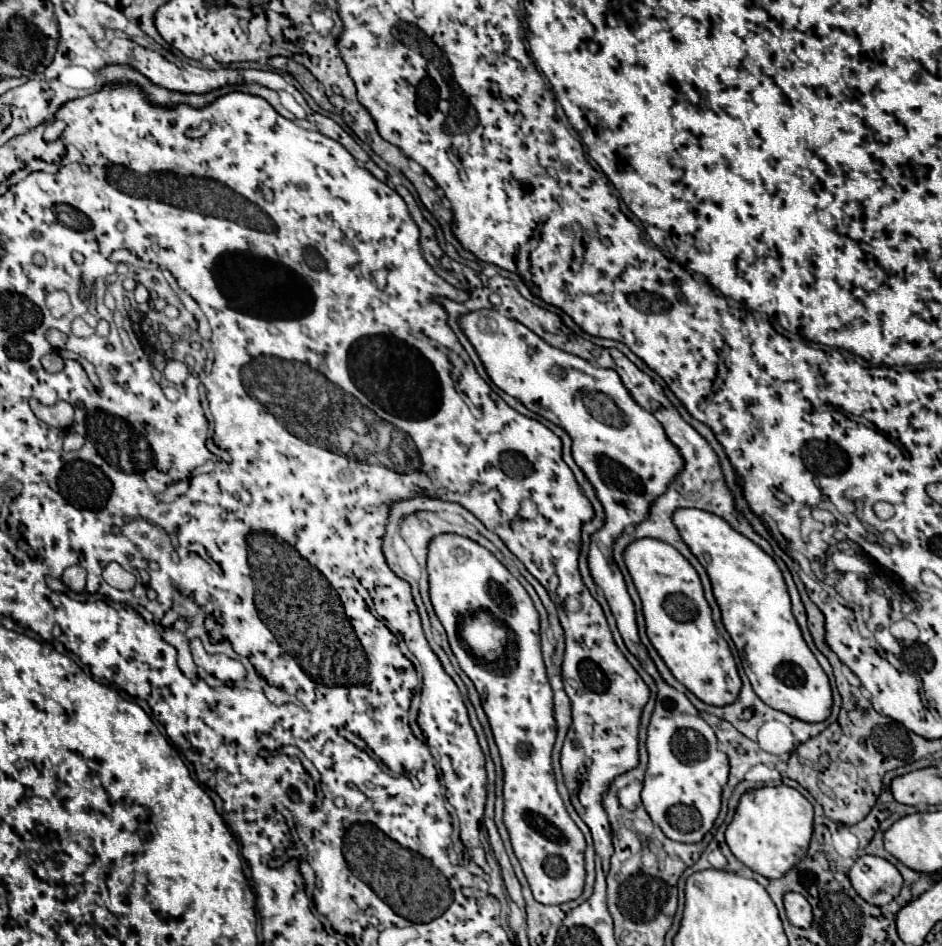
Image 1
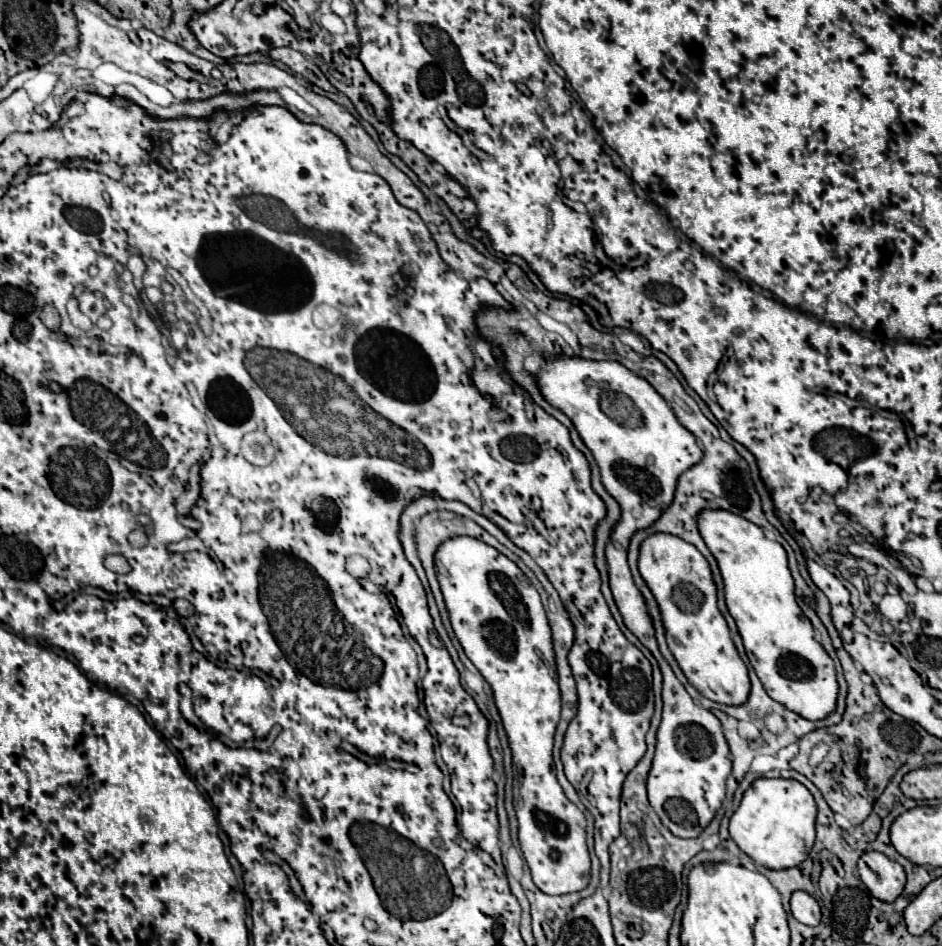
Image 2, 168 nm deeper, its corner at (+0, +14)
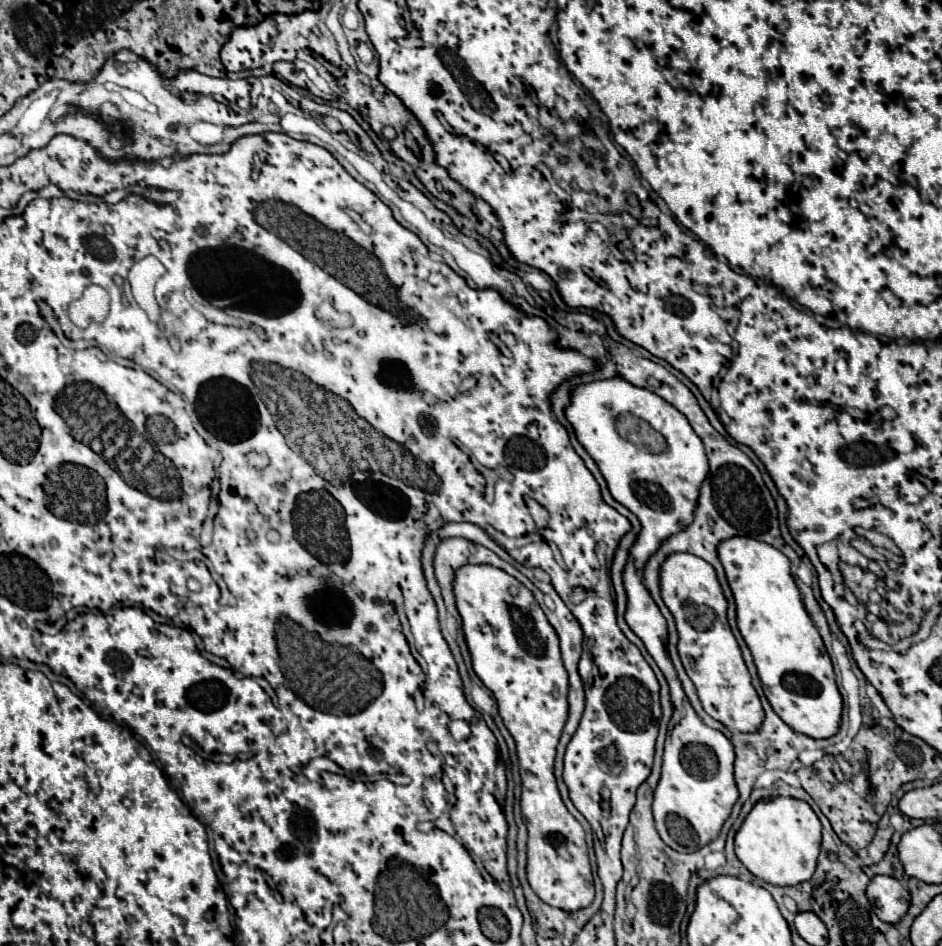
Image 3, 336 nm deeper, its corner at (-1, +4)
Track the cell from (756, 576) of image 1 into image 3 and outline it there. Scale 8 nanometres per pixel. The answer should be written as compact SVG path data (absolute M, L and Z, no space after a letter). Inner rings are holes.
M731 537L717 547L737 607L737 627L753 655L765 697L775 713L795 731L813 739L831 737L841 723L843 699L825 645L809 619L791 577L789 559L769 543Z

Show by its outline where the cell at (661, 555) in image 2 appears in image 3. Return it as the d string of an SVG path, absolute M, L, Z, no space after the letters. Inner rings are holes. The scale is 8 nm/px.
M669 555L659 567L661 599L675 617L679 633L677 651L685 673L693 681L703 709L731 731L751 733L763 721L763 707L751 685L741 649L727 625L727 601L715 569L697 555Z

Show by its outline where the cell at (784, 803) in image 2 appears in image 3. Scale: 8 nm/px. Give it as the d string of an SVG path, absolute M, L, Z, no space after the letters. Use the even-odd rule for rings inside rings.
M793 797L761 799L753 805L735 835L735 855L761 881L799 885L815 873L821 847L821 821L809 803Z

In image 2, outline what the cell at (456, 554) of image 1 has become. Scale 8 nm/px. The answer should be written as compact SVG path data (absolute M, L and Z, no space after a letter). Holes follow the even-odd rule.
M454 537L454 541L446 541L446 545L438 549L434 563L436 563L436 575L444 593L444 601L450 613L454 633L460 645L464 647L468 659L490 683L494 691L494 703L500 711L504 729L508 733L508 741L512 749L512 765L514 765L514 809L520 823L518 839L520 839L524 859L530 867L532 881L546 895L564 895L564 893L582 891L590 883L586 817L574 803L566 799L554 775L552 745L554 745L554 731L560 721L560 689L558 689L558 679L552 673L552 667L556 667L552 631L550 631L540 595L530 585L526 575L516 567L516 563L512 563L508 557L498 553L494 547L482 545L482 541L474 541L472 537ZM492 621L510 625L514 631L514 637L508 637L508 639L504 637L504 643L492 643L490 637L484 637L486 635L484 627Z

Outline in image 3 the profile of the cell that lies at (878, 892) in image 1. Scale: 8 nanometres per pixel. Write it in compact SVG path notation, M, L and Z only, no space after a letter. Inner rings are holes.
M875 875L867 885L867 899L873 913L885 923L897 923L909 909L909 891L899 879Z

